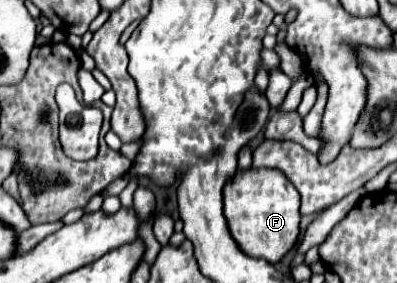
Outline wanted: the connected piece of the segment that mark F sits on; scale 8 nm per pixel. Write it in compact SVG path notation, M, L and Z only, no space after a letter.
M238 169L224 187L224 217L240 249L258 259L278 263L296 243L300 231L300 197L278 169Z

